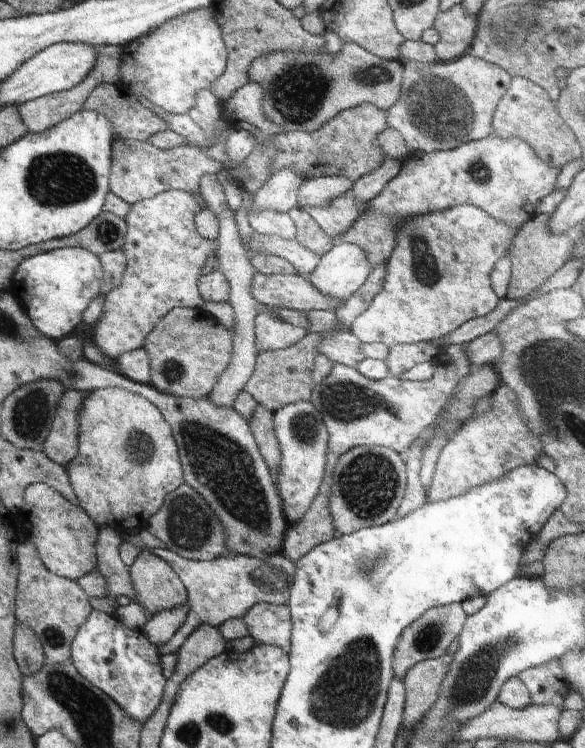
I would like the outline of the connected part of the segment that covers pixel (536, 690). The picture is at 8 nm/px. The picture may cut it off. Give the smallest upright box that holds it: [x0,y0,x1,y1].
[517,660,569,708]

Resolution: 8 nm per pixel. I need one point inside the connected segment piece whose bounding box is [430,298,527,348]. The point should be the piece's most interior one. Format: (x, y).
(477, 327)

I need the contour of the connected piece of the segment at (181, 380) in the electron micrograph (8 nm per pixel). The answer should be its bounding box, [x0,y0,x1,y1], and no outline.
[142,308,231,397]

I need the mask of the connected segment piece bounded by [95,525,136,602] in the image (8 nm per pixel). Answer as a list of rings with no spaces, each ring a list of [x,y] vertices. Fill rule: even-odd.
[[[98,526],[96,540],[97,566],[96,571],[106,580],[106,597],[116,600],[119,596],[130,598],[133,602],[134,588],[130,580],[129,567],[119,556],[119,547],[123,538],[114,528]]]

